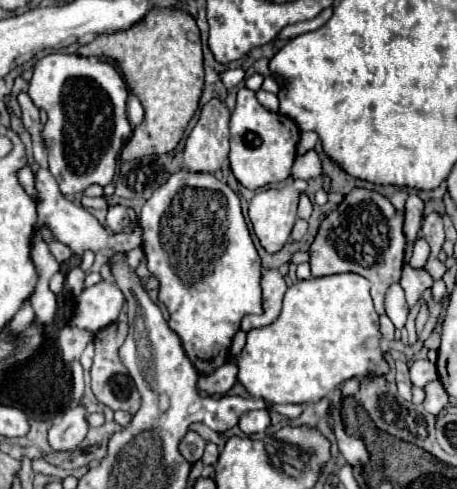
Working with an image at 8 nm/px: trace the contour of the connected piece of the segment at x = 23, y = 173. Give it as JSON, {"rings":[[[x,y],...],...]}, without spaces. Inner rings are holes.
{"rings":[[[29,166],[21,168],[21,170],[17,172],[17,176],[19,176],[19,182],[23,184],[25,192],[33,198],[33,172],[31,172],[31,168],[29,168]]]}

